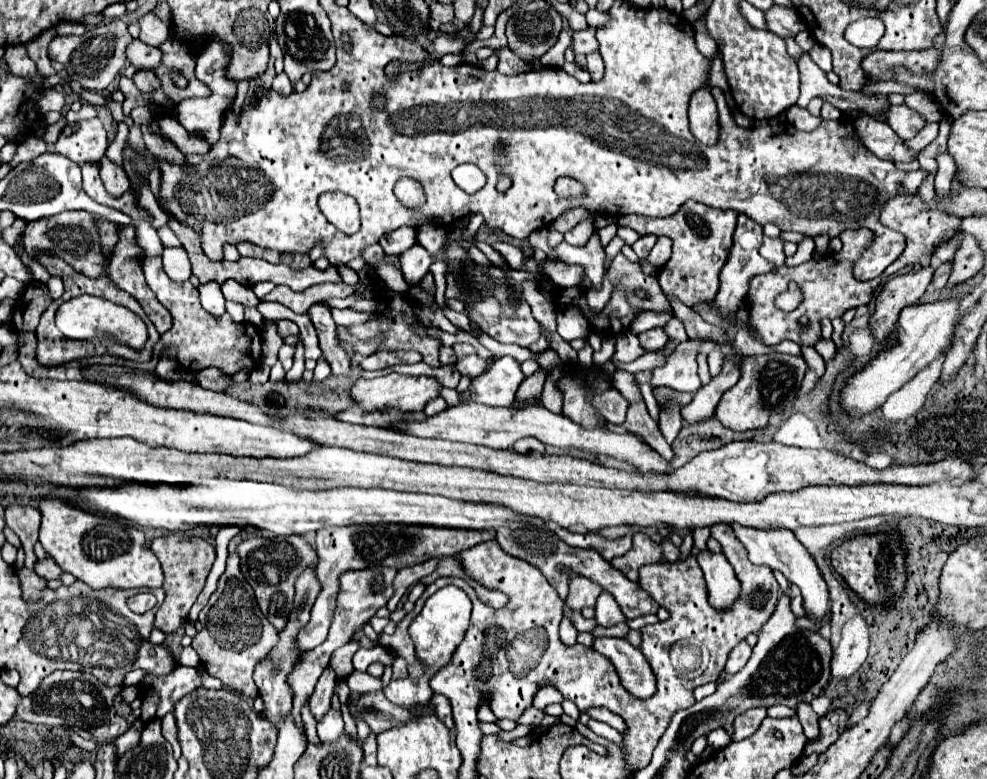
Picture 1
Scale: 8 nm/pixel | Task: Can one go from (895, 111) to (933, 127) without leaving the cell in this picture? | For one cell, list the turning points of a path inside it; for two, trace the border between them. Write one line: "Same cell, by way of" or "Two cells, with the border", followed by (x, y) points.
Two cells, with the border (907, 141), (911, 140), (918, 132), (920, 132), (920, 130), (924, 128), (927, 122)

